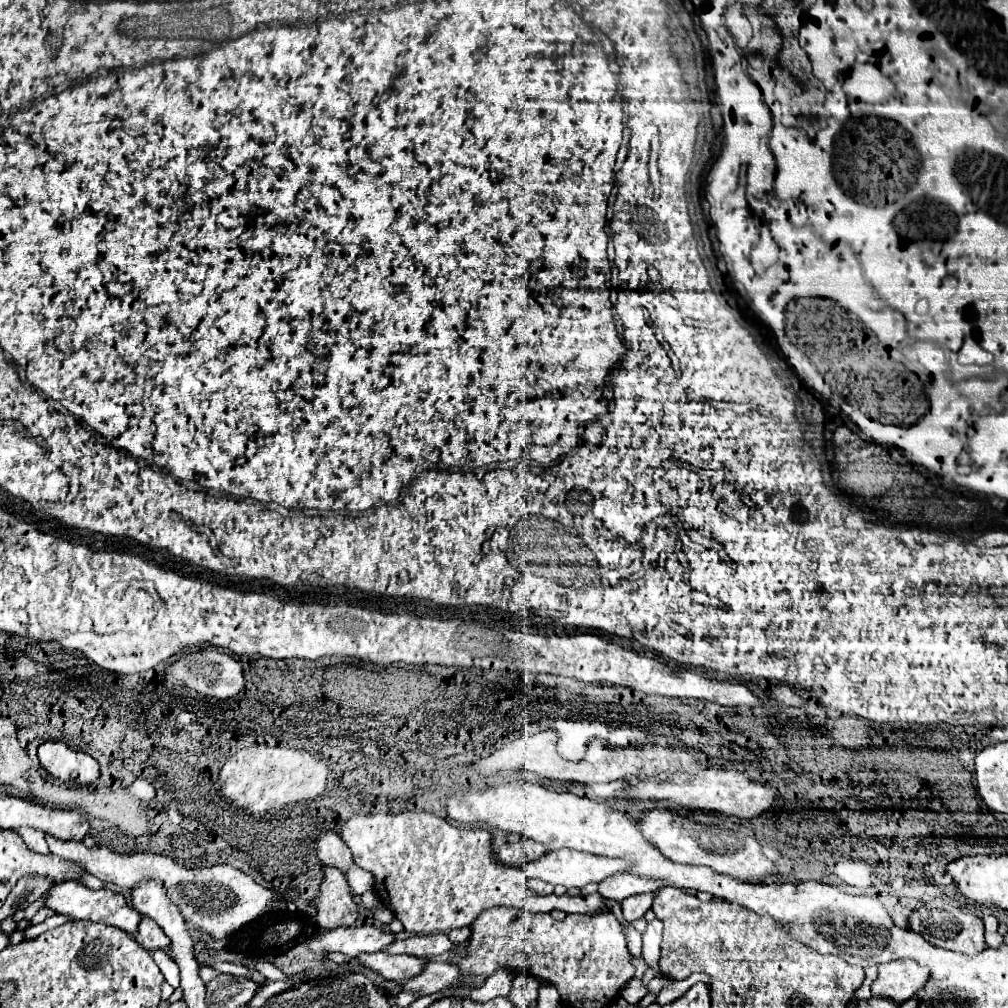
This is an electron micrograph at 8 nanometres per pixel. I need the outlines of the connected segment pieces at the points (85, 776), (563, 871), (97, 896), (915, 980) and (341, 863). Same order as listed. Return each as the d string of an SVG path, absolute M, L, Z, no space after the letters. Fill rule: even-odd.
M42 743L38 747L38 759L42 769L62 783L74 781L78 785L92 785L100 777L98 763L90 755L72 751L64 743Z
M570 849L544 853L540 859L526 865L528 879L536 877L552 885L564 885L566 889L582 889L588 883L599 883L608 875L624 871L628 871L624 861Z
M64 881L64 883L58 883L58 885L52 885L44 895L44 907L48 907L50 911L54 913L60 913L60 915L66 915L70 919L88 919L88 921L98 921L98 923L106 923L106 925L114 925L114 927L120 927L124 929L126 933L134 935L138 931L138 923L140 923L140 913L134 911L126 897L122 893L116 893L116 891L110 891L110 889L100 889L100 891L94 891L94 889L88 889L86 885L82 883L76 883L76 881Z
M898 959L878 965L878 977L872 983L872 995L888 997L900 1005L926 983L926 977L928 969L920 967L912 959Z
M334 831L320 833L320 837L316 841L316 851L318 851L324 865L340 869L342 873L346 873L354 865L354 859L352 859L348 845Z

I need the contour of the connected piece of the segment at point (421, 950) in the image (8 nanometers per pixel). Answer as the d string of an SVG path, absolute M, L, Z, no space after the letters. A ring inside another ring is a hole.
M438 933L438 935L412 935L406 939L398 939L388 947L388 953L392 953L392 955L406 953L412 957L434 961L436 957L440 957L442 953L446 953L450 949L456 949L456 946L452 945L448 935Z

